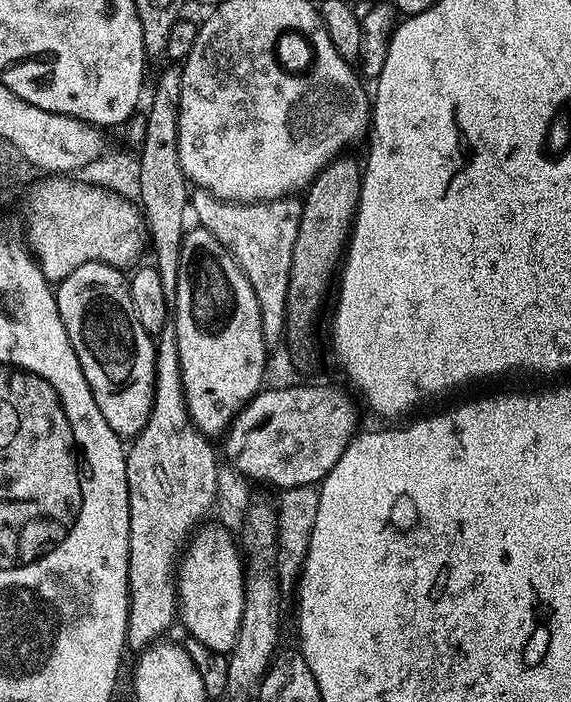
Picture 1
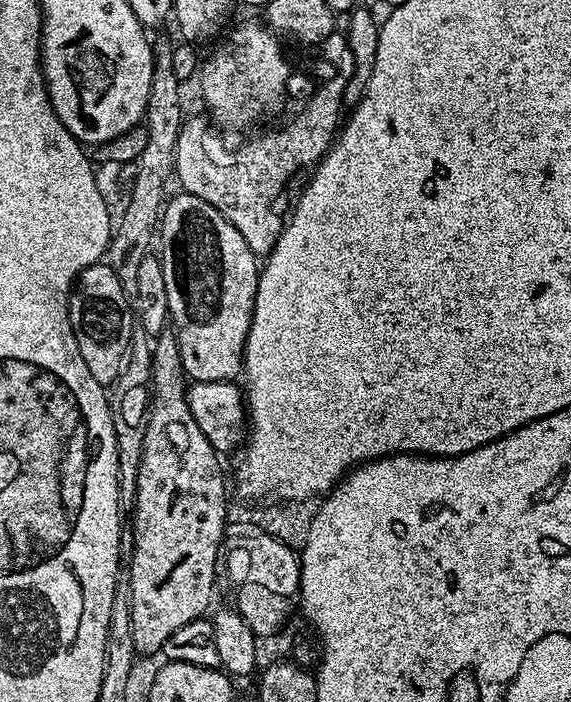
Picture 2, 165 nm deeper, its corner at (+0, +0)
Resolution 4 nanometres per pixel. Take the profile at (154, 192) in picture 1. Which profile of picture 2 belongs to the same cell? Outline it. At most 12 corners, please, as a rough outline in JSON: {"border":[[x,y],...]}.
{"border":[[176,333],[152,344],[137,653],[207,613],[229,519]]}

